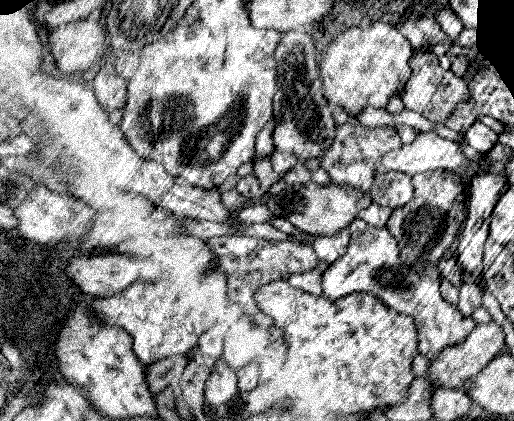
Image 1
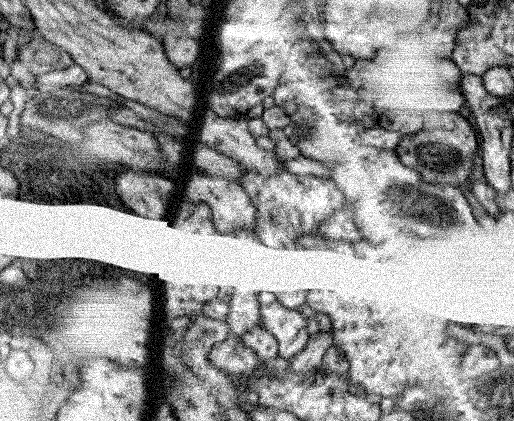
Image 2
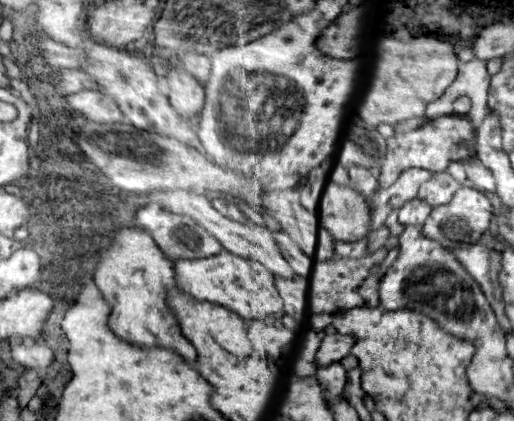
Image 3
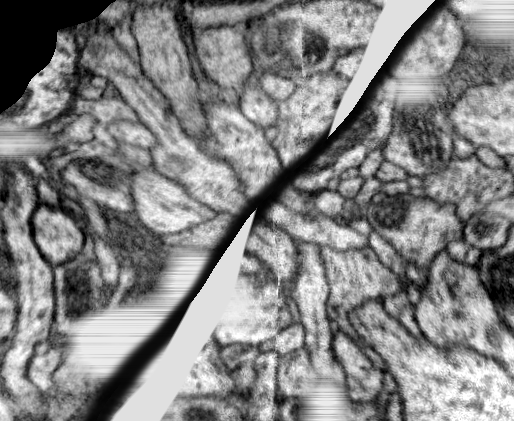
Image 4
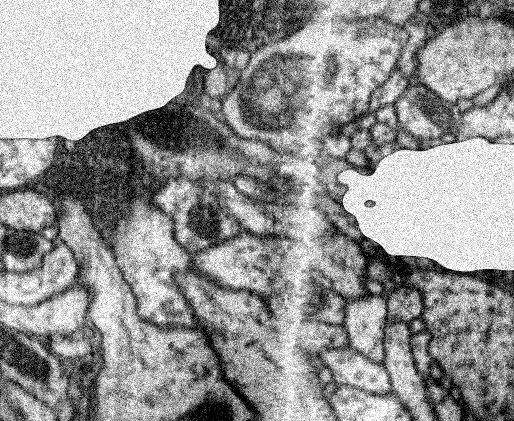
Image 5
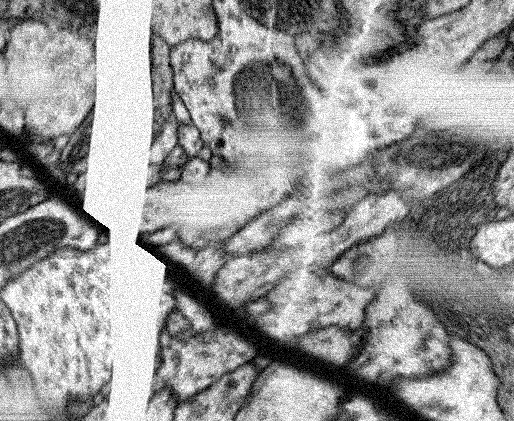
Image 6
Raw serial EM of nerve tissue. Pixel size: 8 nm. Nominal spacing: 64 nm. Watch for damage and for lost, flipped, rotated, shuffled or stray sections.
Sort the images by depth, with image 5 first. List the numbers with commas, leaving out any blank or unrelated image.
5, 3, 6, 2, 1, 4

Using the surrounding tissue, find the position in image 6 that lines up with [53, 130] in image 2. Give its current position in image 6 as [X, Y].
[457, 182]

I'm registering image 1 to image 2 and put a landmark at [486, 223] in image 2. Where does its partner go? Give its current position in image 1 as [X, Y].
[451, 302]

